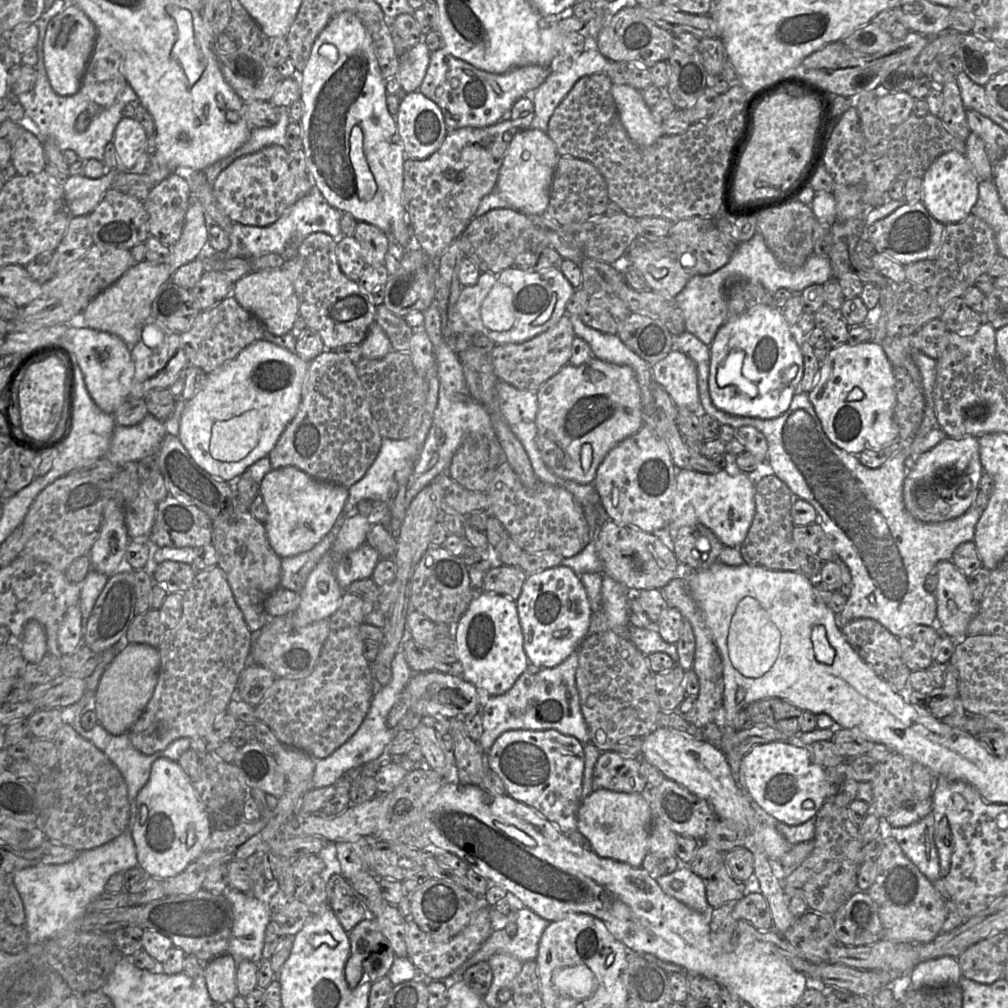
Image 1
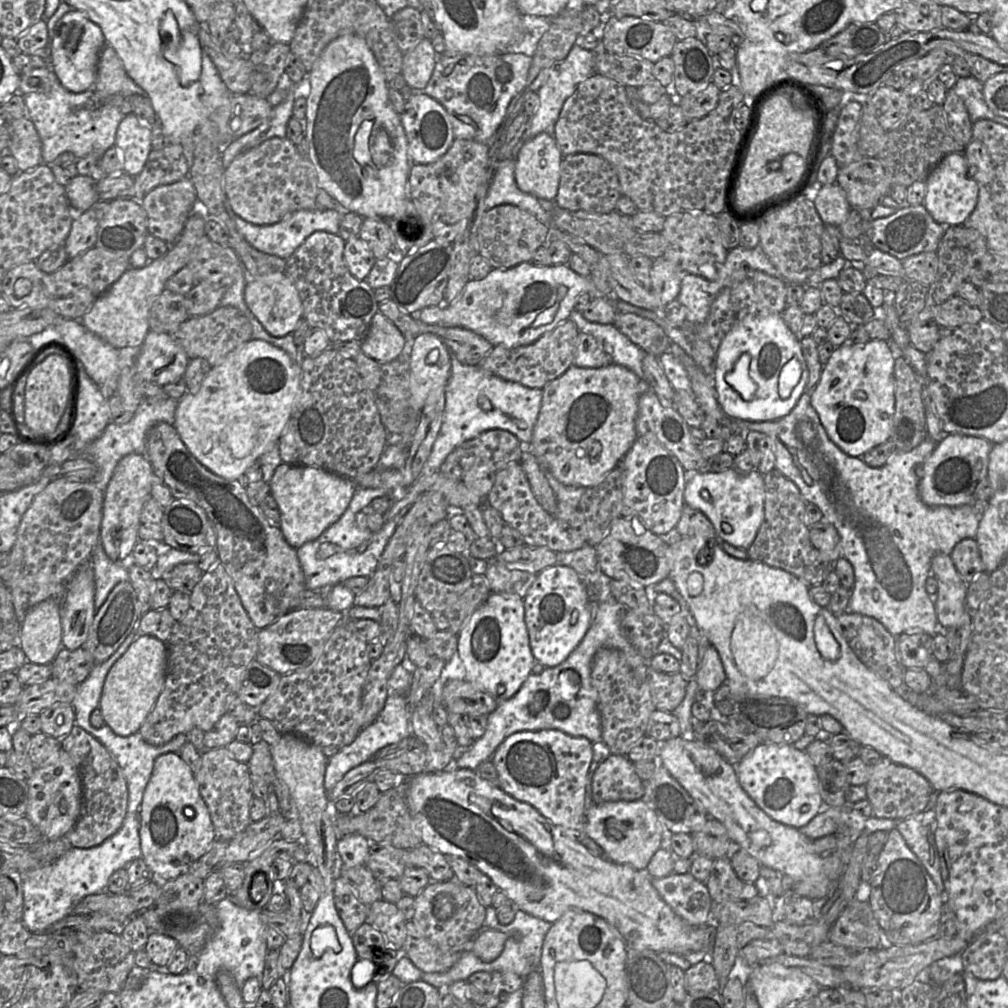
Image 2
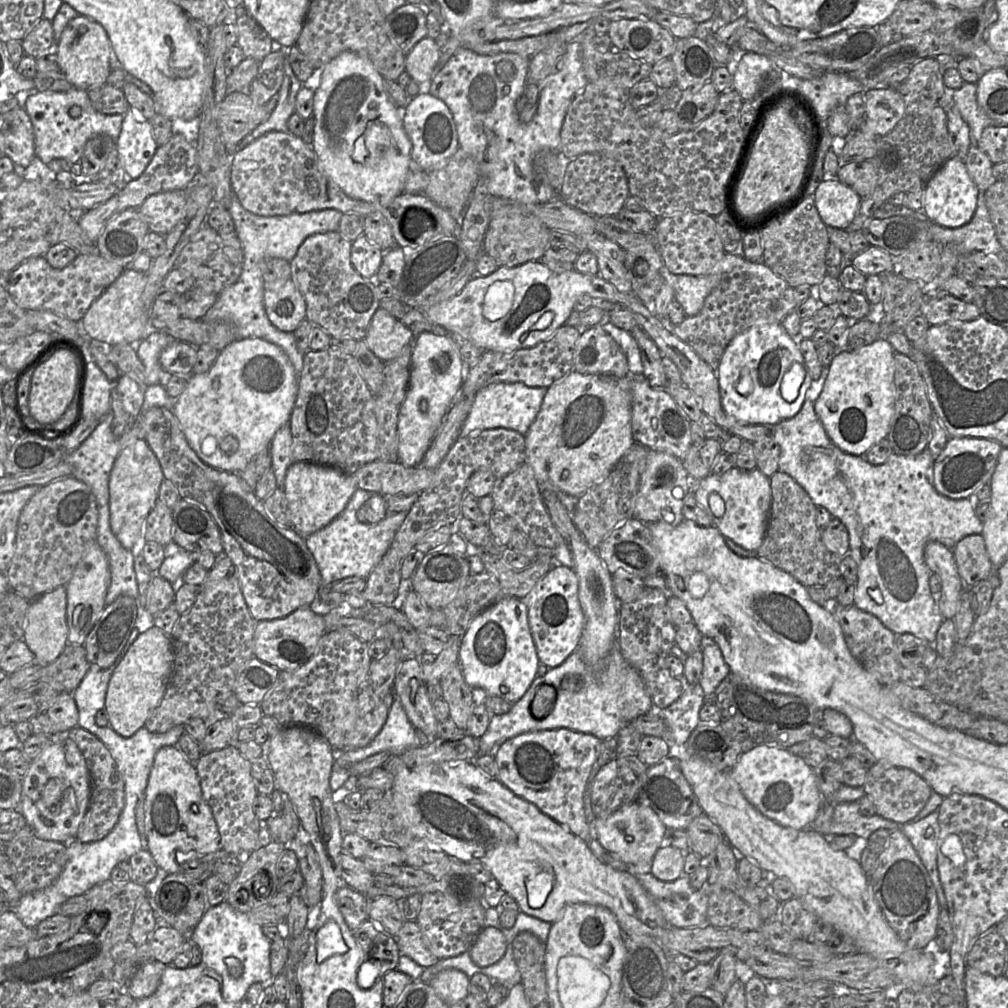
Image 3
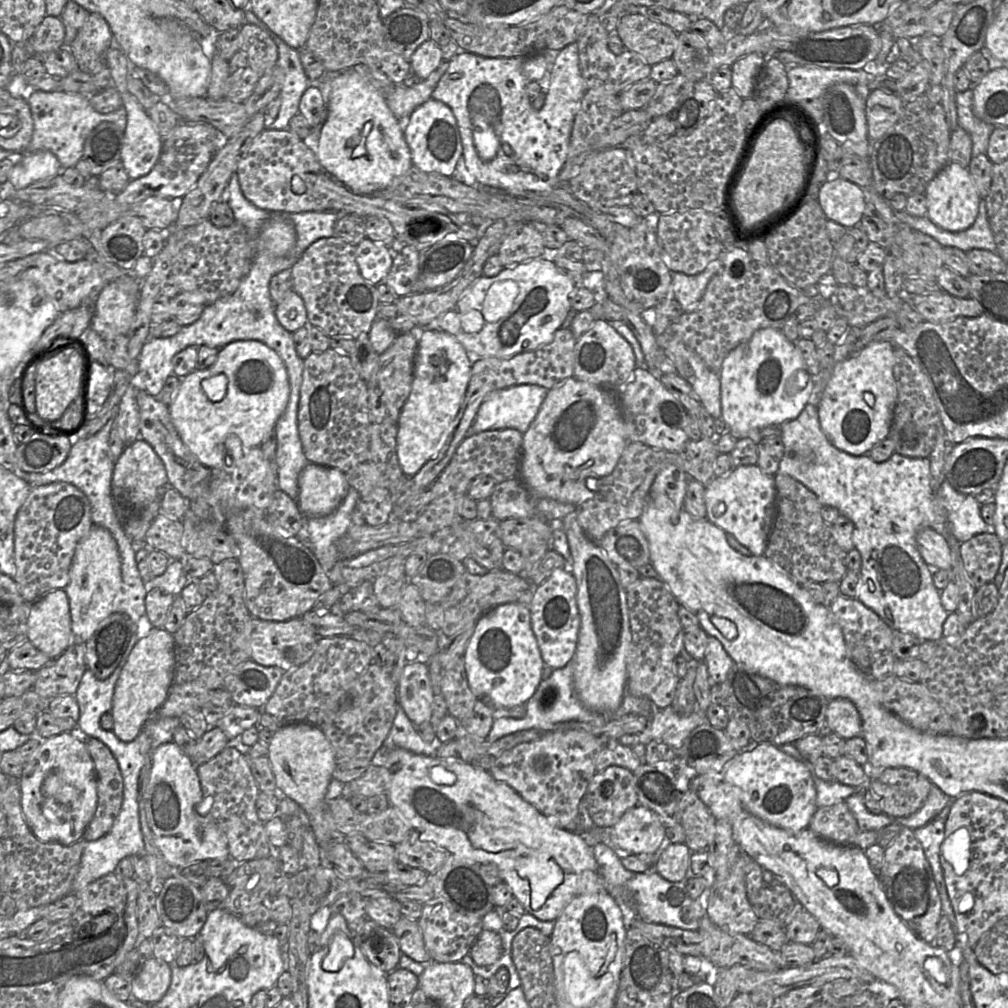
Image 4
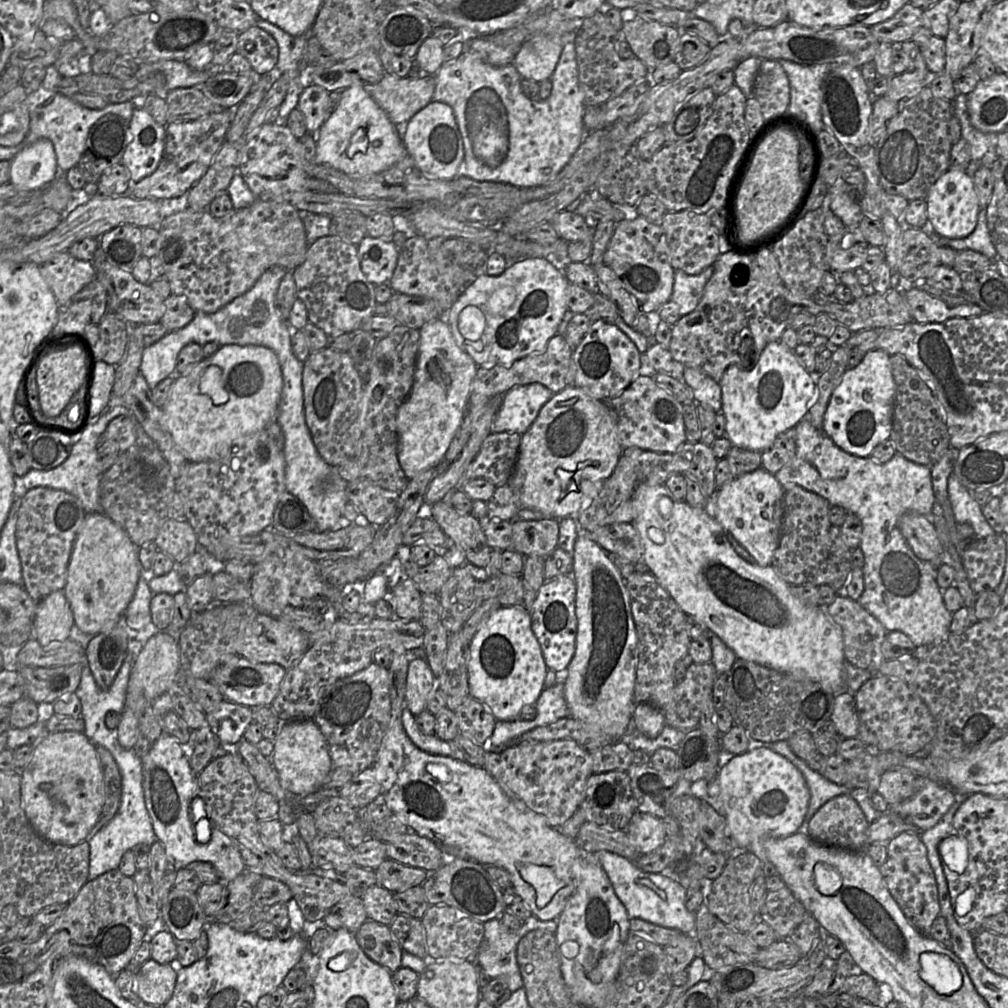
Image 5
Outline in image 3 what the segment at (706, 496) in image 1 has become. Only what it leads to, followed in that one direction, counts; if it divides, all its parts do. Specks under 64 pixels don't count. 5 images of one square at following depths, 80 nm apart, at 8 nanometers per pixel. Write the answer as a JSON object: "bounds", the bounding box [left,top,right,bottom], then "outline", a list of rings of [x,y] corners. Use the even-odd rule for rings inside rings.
{"bounds":[693,466,771,554],"outline":[[[734,466],[722,475],[710,474],[693,484],[694,497],[710,518],[712,525],[725,538],[731,539],[735,544],[755,554],[763,542],[769,520],[771,507],[769,478],[756,467],[744,470]],[[711,493],[716,493],[725,503],[726,510],[721,518],[715,517],[710,509],[708,497]]]}

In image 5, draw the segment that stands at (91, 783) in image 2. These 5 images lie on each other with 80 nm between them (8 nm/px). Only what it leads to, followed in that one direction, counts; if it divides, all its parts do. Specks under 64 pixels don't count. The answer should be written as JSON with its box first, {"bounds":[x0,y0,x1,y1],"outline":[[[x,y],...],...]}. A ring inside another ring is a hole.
{"bounds":[90,746,122,835],"outline":[[[103,746],[95,747],[103,773],[104,804],[90,835],[95,835],[117,813],[122,795],[121,774],[112,754]]]}

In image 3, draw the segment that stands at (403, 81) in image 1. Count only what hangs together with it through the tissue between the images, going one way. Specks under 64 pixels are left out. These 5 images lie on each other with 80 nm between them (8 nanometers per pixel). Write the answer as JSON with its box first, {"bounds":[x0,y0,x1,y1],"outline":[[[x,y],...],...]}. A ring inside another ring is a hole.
{"bounds":[405,37,440,84],"outline":[[[425,37],[405,55],[405,71],[417,84],[431,82],[439,58],[440,50],[435,40]]]}

